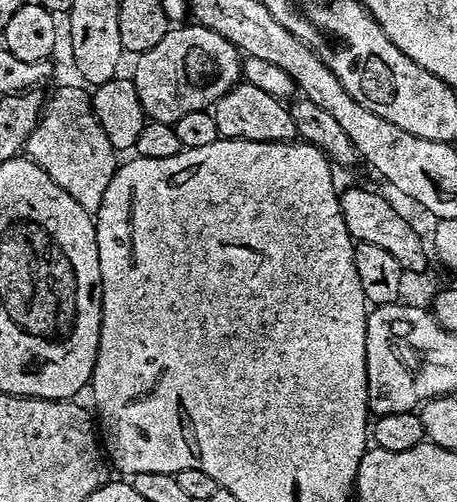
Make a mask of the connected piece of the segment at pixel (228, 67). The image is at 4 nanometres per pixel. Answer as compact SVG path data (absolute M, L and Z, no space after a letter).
M180 24L170 28L166 36L162 36L162 40L154 44L154 48L139 55L137 60L136 71L133 72L131 80L138 88L138 98L144 113L151 121L175 124L182 116L186 116L186 112L198 112L215 107L217 100L241 81L242 51L240 47L210 28L199 24L186 25Z

